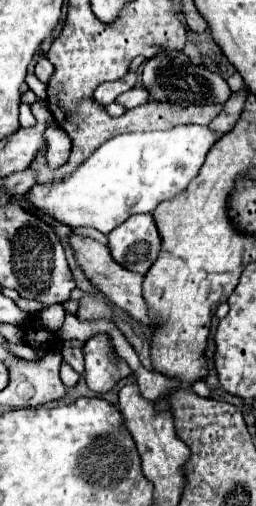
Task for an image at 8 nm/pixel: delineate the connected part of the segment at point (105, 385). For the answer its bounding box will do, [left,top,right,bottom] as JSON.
[84,334,132,394]

